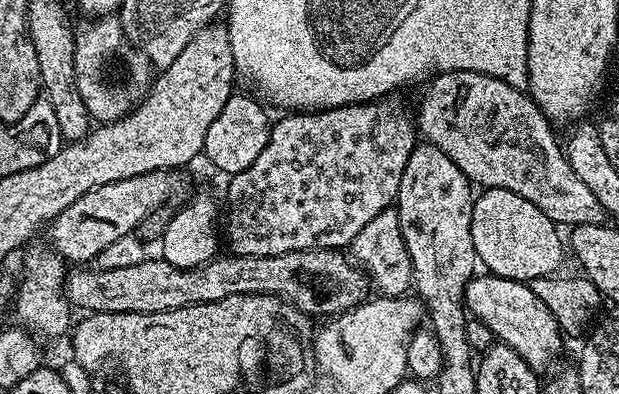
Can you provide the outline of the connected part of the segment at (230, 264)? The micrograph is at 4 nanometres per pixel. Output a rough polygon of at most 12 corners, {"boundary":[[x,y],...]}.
{"boundary":[[340,249],[225,253],[187,270],[164,257],[73,270],[84,313],[168,311],[269,293],[310,317],[370,295]]}

